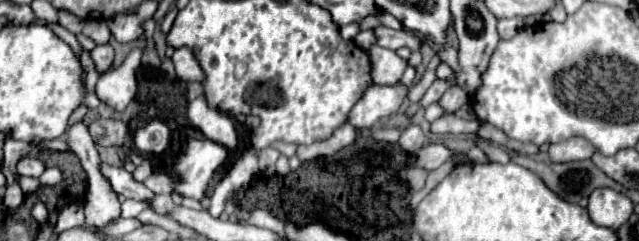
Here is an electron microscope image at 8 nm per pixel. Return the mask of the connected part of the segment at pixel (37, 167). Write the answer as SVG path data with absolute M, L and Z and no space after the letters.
M22 157L18 161L18 173L26 177L40 177L44 171L44 163L34 159L34 157Z

